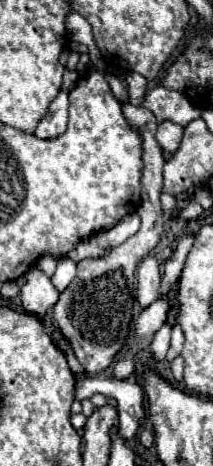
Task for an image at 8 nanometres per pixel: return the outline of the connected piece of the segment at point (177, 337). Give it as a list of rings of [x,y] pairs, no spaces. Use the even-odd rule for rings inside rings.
[[[175,323],[173,325],[173,335],[171,335],[171,347],[169,347],[169,353],[167,353],[167,359],[169,361],[173,361],[181,353],[183,343],[185,343],[185,333],[181,331],[181,325]]]

